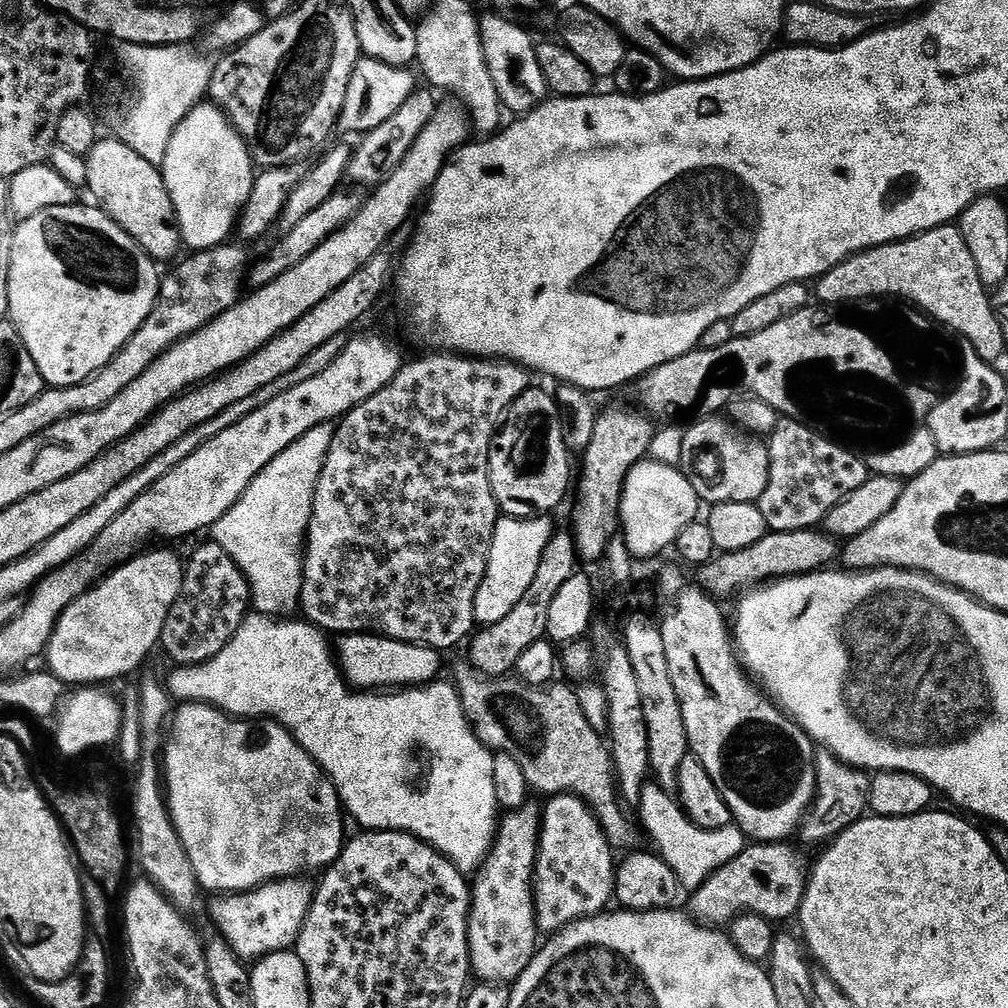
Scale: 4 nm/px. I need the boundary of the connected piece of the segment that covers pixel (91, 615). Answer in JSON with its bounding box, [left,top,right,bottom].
[46,552,185,686]

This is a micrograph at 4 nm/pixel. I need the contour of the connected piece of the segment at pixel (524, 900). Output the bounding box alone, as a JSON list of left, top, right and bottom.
[468,802,540,985]

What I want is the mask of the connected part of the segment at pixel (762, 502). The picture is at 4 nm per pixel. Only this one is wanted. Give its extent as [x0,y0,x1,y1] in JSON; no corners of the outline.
[758,419,870,532]

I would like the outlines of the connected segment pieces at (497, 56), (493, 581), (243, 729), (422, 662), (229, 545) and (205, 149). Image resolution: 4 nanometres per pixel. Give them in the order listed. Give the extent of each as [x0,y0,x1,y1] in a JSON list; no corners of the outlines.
[[480,10,549,118],[474,516,554,626],[162,703,346,893],[334,632,441,690],[210,424,336,618],[162,102,257,252]]

